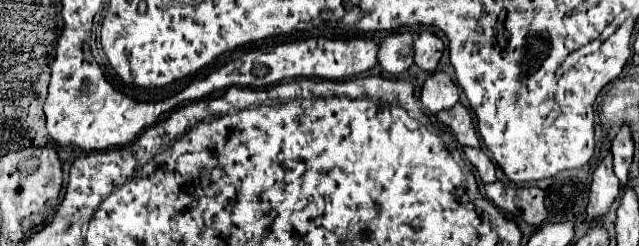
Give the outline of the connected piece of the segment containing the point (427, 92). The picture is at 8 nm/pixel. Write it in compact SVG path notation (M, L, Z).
M434 72L424 82L420 102L428 112L438 114L438 110L450 110L458 102L458 96L460 92L450 76L446 72Z

